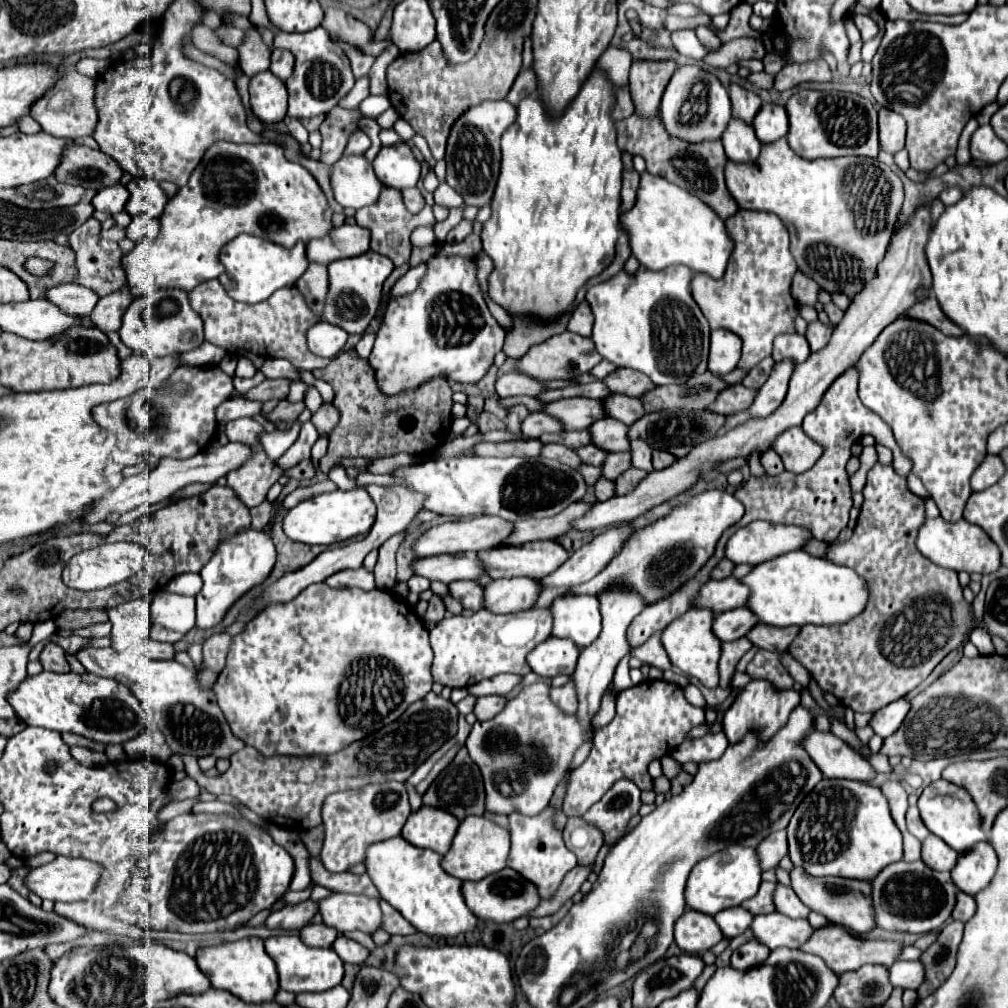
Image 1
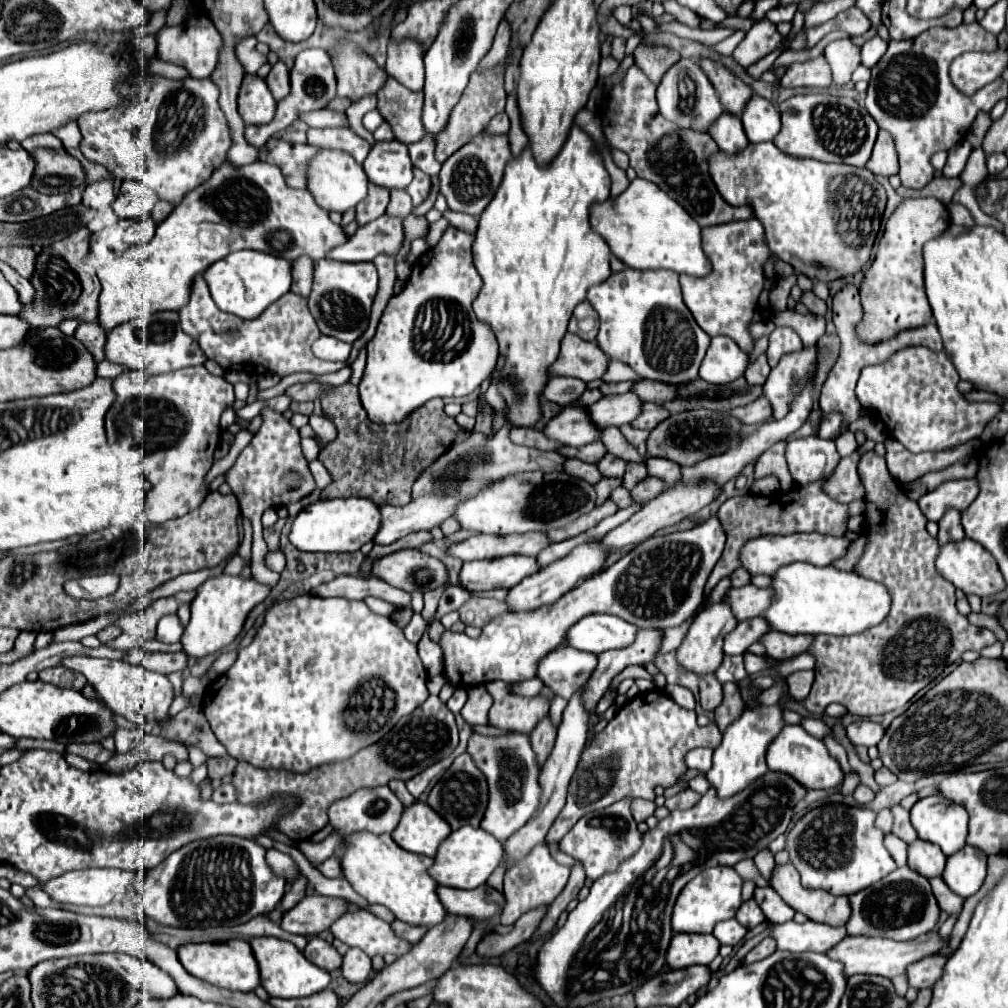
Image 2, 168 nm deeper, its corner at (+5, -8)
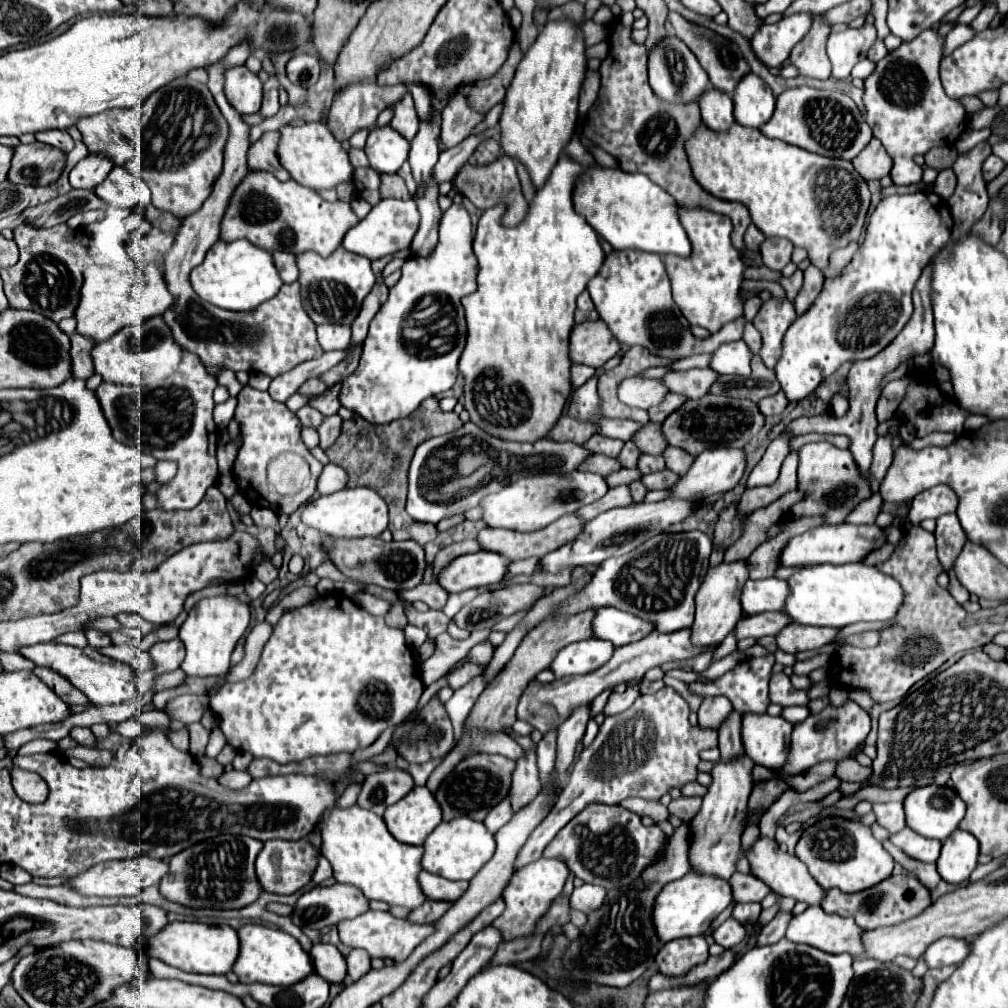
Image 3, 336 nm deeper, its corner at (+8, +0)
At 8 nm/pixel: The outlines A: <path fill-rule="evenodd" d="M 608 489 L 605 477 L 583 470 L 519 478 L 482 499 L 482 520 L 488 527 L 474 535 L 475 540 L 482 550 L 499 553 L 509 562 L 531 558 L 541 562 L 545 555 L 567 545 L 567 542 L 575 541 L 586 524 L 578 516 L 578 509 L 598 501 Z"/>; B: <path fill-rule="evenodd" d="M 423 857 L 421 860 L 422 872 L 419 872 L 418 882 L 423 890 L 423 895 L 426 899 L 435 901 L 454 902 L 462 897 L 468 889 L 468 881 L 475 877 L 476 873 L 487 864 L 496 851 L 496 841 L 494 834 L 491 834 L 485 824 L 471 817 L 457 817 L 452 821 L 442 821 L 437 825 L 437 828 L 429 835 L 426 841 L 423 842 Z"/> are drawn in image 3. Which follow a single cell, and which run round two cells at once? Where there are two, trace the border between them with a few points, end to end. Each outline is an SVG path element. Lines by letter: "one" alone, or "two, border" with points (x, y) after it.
A: two, border (576, 512), (568, 513), (536, 530), (520, 531), (510, 528), (488, 527)
B: two, border (422, 870), (451, 880), (462, 879), (467, 882)

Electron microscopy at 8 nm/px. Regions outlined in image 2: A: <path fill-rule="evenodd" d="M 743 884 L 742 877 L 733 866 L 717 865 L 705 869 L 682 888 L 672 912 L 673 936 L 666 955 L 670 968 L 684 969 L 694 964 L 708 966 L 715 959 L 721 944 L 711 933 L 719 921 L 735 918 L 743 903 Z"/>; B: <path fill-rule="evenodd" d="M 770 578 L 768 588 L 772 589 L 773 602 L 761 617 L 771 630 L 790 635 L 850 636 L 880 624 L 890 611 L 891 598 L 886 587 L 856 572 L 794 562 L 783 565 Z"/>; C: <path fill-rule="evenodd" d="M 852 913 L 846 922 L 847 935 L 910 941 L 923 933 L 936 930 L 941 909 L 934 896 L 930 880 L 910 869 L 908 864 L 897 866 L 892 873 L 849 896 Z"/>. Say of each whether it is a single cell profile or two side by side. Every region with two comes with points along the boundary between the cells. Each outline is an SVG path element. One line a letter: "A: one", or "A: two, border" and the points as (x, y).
A: two, border (673, 932), (701, 932), (710, 934)
B: one
C: one

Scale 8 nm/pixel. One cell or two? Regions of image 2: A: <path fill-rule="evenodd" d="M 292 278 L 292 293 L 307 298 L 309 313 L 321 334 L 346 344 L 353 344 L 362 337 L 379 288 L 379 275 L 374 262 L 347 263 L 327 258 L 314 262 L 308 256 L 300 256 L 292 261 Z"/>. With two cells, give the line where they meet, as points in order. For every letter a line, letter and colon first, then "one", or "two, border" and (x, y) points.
A: two, border (314, 262), (312, 283), (307, 298)

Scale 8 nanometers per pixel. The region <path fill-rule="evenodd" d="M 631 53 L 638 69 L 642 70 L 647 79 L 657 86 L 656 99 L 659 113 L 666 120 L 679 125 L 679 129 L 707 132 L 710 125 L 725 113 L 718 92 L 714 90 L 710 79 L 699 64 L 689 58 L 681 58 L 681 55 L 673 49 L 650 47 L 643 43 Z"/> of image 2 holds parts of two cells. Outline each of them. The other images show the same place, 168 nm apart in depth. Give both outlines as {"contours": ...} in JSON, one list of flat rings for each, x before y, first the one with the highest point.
{"contours":[[[643,43,631,53,638,69,642,70,642,73,645,73,647,79,655,86,660,84,670,66,678,63,681,58,681,55,673,49,650,47]],[[680,58,678,63,670,66,656,88,656,99,662,117,679,125,679,129,707,132,710,125,725,113,718,92,714,90,710,79,699,64,689,58]]]}

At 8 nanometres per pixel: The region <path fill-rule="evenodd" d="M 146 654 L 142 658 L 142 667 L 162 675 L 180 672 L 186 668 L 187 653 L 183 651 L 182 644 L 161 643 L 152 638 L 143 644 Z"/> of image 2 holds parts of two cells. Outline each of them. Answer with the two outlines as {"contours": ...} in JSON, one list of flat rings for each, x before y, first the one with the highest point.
{"contours":[[[152,638,151,641,145,642,143,646,146,652,178,652,183,650,183,645,180,643,161,643,157,638]],[[183,650,178,652,146,652,142,658,142,667,166,676,184,670,186,665,187,653]]]}

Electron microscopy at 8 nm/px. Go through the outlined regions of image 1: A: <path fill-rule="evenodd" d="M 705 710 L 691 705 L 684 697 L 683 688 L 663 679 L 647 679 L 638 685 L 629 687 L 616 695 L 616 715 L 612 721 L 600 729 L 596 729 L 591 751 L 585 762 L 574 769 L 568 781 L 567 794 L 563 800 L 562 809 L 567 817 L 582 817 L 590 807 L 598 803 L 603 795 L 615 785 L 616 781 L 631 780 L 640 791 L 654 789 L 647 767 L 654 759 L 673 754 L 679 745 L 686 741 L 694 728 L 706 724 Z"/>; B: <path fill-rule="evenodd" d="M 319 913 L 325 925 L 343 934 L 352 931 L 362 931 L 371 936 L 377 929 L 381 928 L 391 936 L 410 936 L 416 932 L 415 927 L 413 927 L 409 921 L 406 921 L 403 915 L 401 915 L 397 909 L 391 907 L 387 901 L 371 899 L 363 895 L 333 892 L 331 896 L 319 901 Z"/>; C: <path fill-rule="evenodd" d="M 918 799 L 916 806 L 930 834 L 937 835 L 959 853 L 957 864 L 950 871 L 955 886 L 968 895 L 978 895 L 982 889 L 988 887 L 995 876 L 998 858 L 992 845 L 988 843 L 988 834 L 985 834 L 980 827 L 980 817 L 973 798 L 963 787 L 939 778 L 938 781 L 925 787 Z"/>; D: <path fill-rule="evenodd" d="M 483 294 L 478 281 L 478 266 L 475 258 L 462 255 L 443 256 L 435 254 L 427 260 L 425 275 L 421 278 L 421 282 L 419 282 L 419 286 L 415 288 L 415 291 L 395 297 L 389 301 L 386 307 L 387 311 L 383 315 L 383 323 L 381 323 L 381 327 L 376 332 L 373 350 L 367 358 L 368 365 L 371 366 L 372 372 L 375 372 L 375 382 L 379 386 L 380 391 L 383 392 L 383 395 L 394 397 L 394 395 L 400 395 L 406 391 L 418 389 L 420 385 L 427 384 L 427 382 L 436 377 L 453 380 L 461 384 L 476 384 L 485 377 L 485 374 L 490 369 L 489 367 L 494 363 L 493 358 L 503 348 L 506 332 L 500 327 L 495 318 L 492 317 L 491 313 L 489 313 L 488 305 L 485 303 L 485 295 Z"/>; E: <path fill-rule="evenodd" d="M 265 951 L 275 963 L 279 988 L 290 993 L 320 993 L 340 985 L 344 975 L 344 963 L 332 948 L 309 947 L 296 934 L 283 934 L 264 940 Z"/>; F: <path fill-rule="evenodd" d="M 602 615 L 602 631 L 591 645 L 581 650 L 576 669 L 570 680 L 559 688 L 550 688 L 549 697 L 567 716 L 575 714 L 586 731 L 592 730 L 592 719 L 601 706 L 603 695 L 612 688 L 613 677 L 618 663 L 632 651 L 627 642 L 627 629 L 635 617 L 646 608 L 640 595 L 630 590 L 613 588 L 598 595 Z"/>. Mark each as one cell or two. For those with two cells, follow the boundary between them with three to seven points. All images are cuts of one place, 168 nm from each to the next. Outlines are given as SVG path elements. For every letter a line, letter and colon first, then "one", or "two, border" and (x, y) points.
A: one
B: two, border (380, 900), (379, 908), (382, 927)
C: two, border (987, 840), (981, 840), (959, 854)
D: one
E: one
F: two, border (570, 679), (573, 681), (577, 699), (575, 713)

